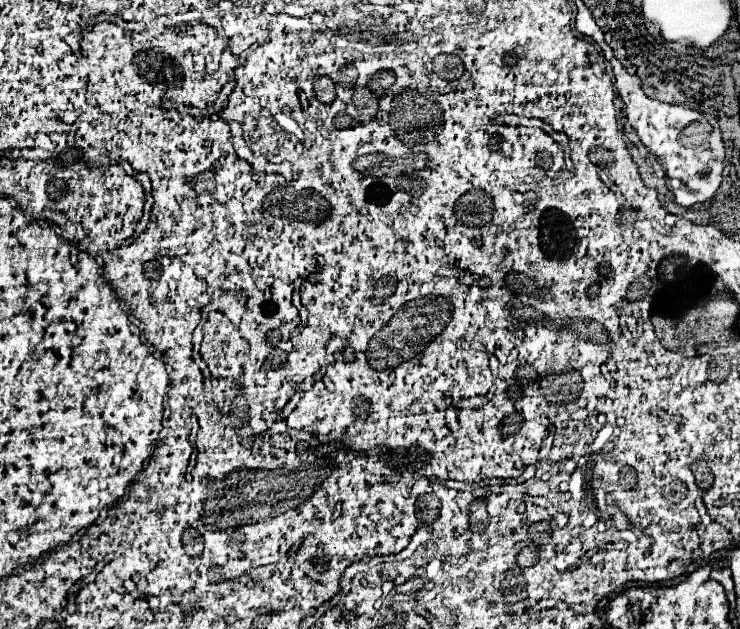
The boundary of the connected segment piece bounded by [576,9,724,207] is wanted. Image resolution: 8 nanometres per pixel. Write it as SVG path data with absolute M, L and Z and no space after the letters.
M580 9L576 17L576 29L582 35L592 37L600 45L607 61L612 63L612 71L616 75L616 89L626 105L626 119L638 133L640 141L646 145L648 151L652 151L658 157L666 175L682 183L680 187L668 187L674 193L674 201L680 207L692 207L696 203L704 203L706 199L710 199L722 183L724 167L724 145L720 137L718 119L714 115L692 111L684 105L666 105L648 99L640 87L640 79L636 75L630 75L614 57L613 49L604 41L604 33L596 25L590 9Z

